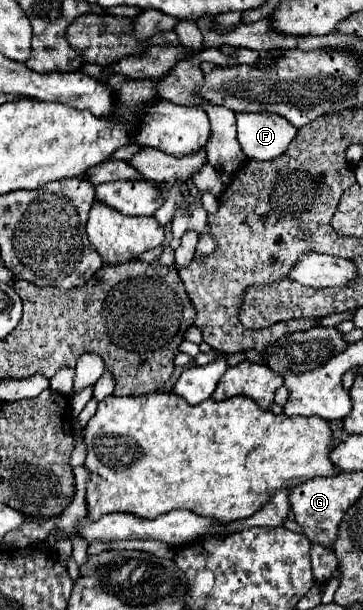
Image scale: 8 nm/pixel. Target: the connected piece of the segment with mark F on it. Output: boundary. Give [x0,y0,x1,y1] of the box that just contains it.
[238,113,298,161]

